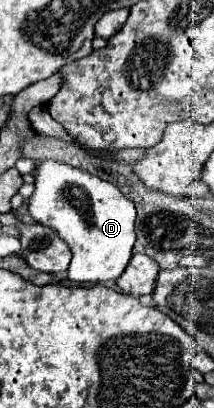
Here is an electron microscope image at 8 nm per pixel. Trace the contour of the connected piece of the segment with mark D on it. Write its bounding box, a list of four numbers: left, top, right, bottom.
[29,160,135,284]

